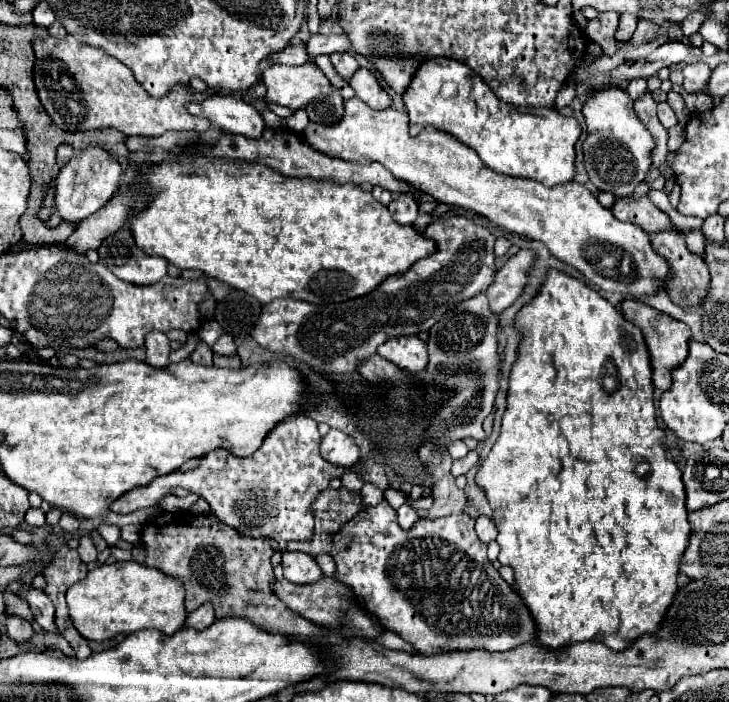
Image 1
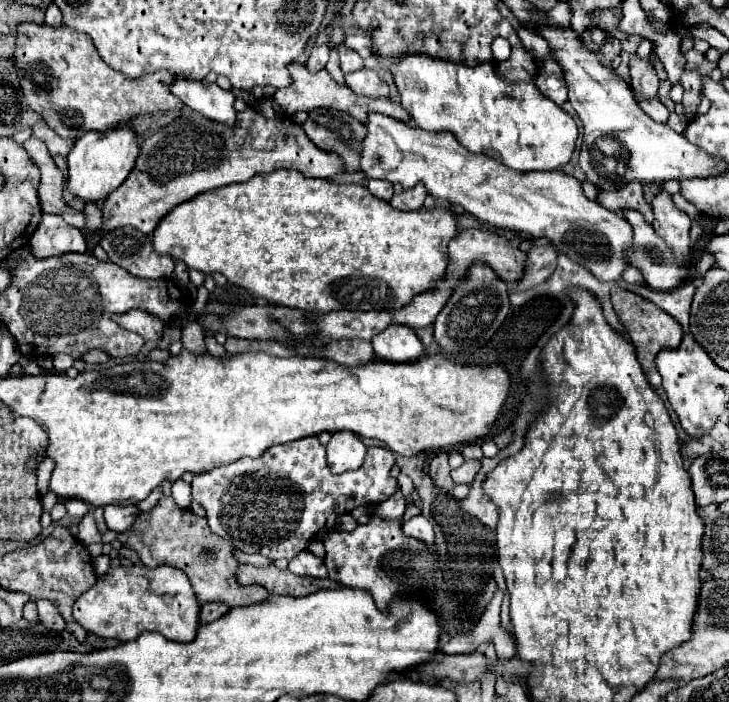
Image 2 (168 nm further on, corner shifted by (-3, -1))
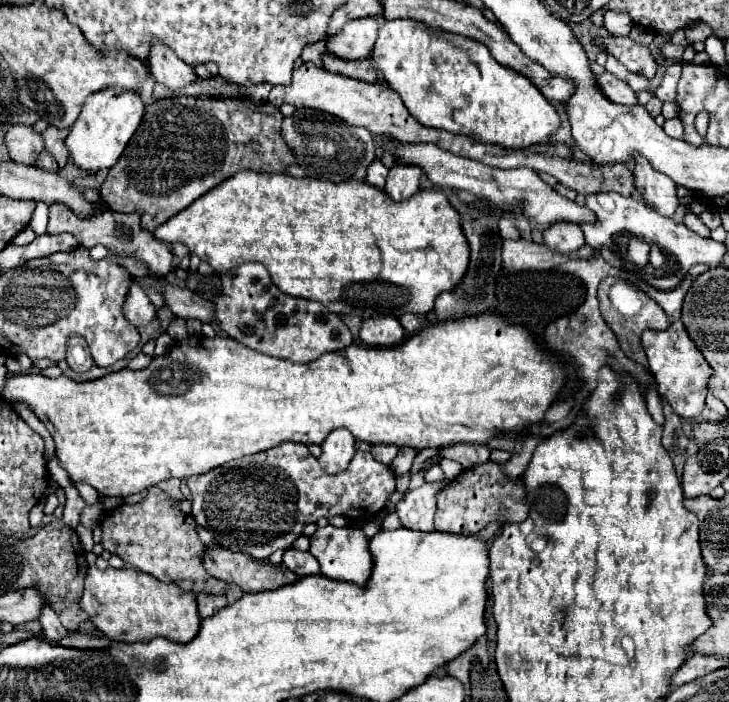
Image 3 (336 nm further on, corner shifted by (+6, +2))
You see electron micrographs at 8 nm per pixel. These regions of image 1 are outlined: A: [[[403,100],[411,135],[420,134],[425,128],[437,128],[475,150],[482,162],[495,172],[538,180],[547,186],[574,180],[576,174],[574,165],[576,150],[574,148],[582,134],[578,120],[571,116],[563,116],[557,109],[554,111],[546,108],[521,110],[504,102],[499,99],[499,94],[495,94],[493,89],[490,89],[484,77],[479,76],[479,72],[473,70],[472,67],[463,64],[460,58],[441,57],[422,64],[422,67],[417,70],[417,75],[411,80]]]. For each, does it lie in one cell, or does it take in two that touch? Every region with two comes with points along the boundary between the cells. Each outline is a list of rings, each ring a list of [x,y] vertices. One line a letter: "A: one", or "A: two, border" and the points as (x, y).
A: one

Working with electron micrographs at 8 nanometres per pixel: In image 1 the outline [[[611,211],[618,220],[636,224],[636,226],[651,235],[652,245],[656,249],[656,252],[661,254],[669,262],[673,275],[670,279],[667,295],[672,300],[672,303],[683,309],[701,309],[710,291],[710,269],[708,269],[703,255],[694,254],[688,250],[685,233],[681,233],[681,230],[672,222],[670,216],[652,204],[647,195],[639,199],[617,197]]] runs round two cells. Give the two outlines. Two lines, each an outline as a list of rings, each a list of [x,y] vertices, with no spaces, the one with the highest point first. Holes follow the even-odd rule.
[[[647,195],[639,199],[617,197],[611,211],[618,220],[636,224],[649,235],[665,232],[666,230],[681,233],[681,230],[672,222],[670,216],[652,204]]]
[[[672,230],[659,232],[651,235],[652,245],[658,254],[661,254],[669,262],[672,277],[670,279],[667,295],[679,308],[701,309],[703,303],[710,291],[710,269],[708,269],[703,255],[694,254],[686,247],[685,233],[679,233]]]

